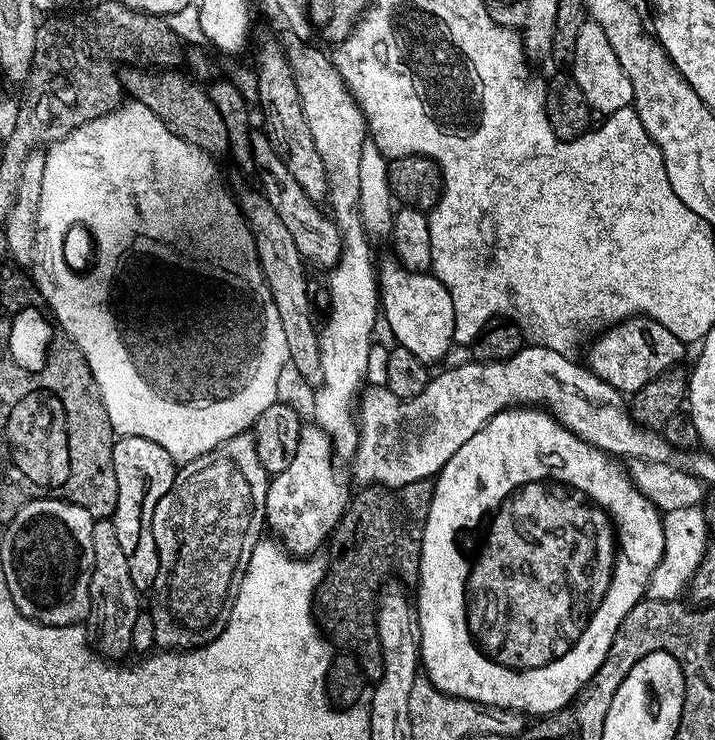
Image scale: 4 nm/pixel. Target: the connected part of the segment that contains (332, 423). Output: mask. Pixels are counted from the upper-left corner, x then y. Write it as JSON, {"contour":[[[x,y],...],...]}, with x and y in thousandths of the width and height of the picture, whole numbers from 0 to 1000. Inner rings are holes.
{"contour":[[[407,41],[399,45],[394,58],[408,85],[417,127],[422,132],[422,150],[428,153],[428,165],[434,165],[434,181],[439,185],[439,197],[445,197],[450,224],[456,224],[456,276],[481,320],[476,353],[456,373],[463,409],[456,422],[459,434],[446,445],[450,516],[441,526],[441,572],[476,601],[485,597],[487,589],[497,591],[501,584],[495,558],[512,519],[509,507],[515,503],[515,485],[520,481],[520,447],[526,443],[526,432],[529,438],[529,418],[533,415],[529,362],[524,355],[520,358],[520,335],[515,331],[517,320],[503,299],[501,268],[501,219],[506,214],[506,197],[516,193],[517,180],[515,162],[490,127],[478,100],[473,100],[466,77],[460,72],[457,76],[445,61],[435,59],[435,53]]]}

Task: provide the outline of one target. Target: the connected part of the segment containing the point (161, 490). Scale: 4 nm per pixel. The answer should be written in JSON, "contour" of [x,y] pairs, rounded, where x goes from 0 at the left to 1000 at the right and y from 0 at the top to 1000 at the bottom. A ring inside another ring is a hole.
{"contour":[[[169,589],[159,599],[159,641],[165,646],[165,684],[162,692],[154,700],[159,705],[159,716],[165,716],[165,734],[171,736],[172,746],[176,747],[176,761],[182,769],[182,781],[187,785],[190,799],[201,803],[218,793],[221,781],[221,738],[215,738],[215,684],[238,662],[243,651],[249,628],[246,623],[232,614],[221,597],[210,597],[210,592],[193,592],[192,589]]]}

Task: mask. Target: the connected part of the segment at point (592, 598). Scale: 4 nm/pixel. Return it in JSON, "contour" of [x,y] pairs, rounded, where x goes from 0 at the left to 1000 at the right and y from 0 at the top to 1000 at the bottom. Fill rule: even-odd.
{"contour":[[[717,549],[705,557],[698,557],[690,568],[683,570],[680,578],[669,581],[669,586],[663,586],[663,592],[657,592],[657,597],[650,597],[648,603],[638,609],[635,619],[629,619],[629,624],[624,624],[624,630],[607,649],[610,661],[604,669],[601,695],[596,700],[596,716],[590,727],[587,777],[585,780],[587,801],[579,805],[579,820],[585,834],[585,858],[587,862],[587,896],[590,899],[592,912],[599,915],[600,922],[603,922],[606,927],[631,941],[639,941],[648,946],[662,946],[664,951],[677,951],[685,959],[712,957],[720,962],[731,962],[734,965],[743,965],[743,962],[745,962],[745,969],[750,970],[765,968],[768,962],[780,962],[793,958],[796,953],[804,947],[806,939],[811,936],[813,927],[832,911],[836,900],[842,900],[842,895],[853,878],[853,868],[859,868],[859,857],[864,851],[864,846],[870,846],[870,835],[876,835],[876,830],[881,830],[881,824],[894,811],[902,809],[906,788],[909,786],[909,776],[915,776],[915,765],[920,765],[920,759],[926,754],[926,743],[929,742],[929,703],[926,701],[923,688],[916,686],[913,681],[888,659],[877,636],[874,636],[869,628],[866,632],[862,627],[866,626],[863,626],[857,618],[852,616],[849,611],[843,611],[841,605],[825,603],[818,595],[808,592],[797,581],[787,578],[786,574],[775,566],[771,557],[755,549]]]}

